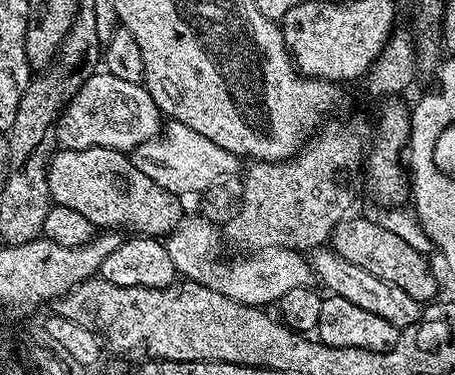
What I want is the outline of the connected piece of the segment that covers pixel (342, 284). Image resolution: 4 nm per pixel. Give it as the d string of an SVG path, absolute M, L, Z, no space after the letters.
M332 247L317 248L311 256L311 267L314 277L318 281L322 280L332 295L347 298L347 302L355 302L355 306L369 311L370 314L379 314L379 318L387 318L387 322L391 322L391 326L399 330L411 326L421 318L423 306L415 298L411 298L407 290L402 290L391 282L383 282L383 278L375 278L375 274L367 274L363 266L354 266L353 263L339 258L339 254Z

